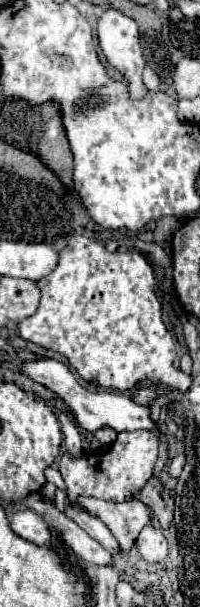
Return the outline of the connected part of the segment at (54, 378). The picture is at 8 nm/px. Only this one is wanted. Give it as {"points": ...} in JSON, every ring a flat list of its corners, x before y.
{"points":[[34,360,34,362,22,362,22,370,24,374,28,374,32,380,44,384,46,388,50,388,52,392,56,392,68,406,70,410,74,412,74,418,76,422,88,430,88,432,94,432,102,426,110,426,114,428,116,432,122,432,122,430,140,430,140,428,148,428,148,430,158,430,160,432,160,426,152,420,152,414,150,414,150,408,148,406,140,406,136,404,128,394,120,394,120,392,108,392,108,390,100,390,100,392,90,392,86,390,84,386,78,384,76,376,72,374,72,370,58,362,58,360]]}

